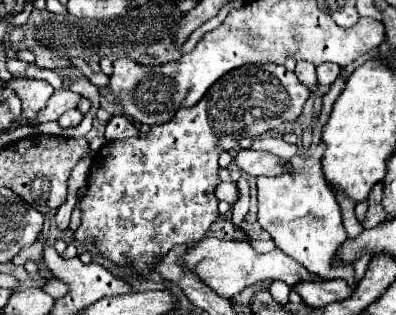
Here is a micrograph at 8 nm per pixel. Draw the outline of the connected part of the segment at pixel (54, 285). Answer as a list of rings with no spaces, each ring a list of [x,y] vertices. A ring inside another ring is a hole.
[[[51,278],[47,284],[41,286],[41,290],[47,292],[49,296],[53,296],[53,298],[63,298],[67,294],[67,286],[57,278]]]

